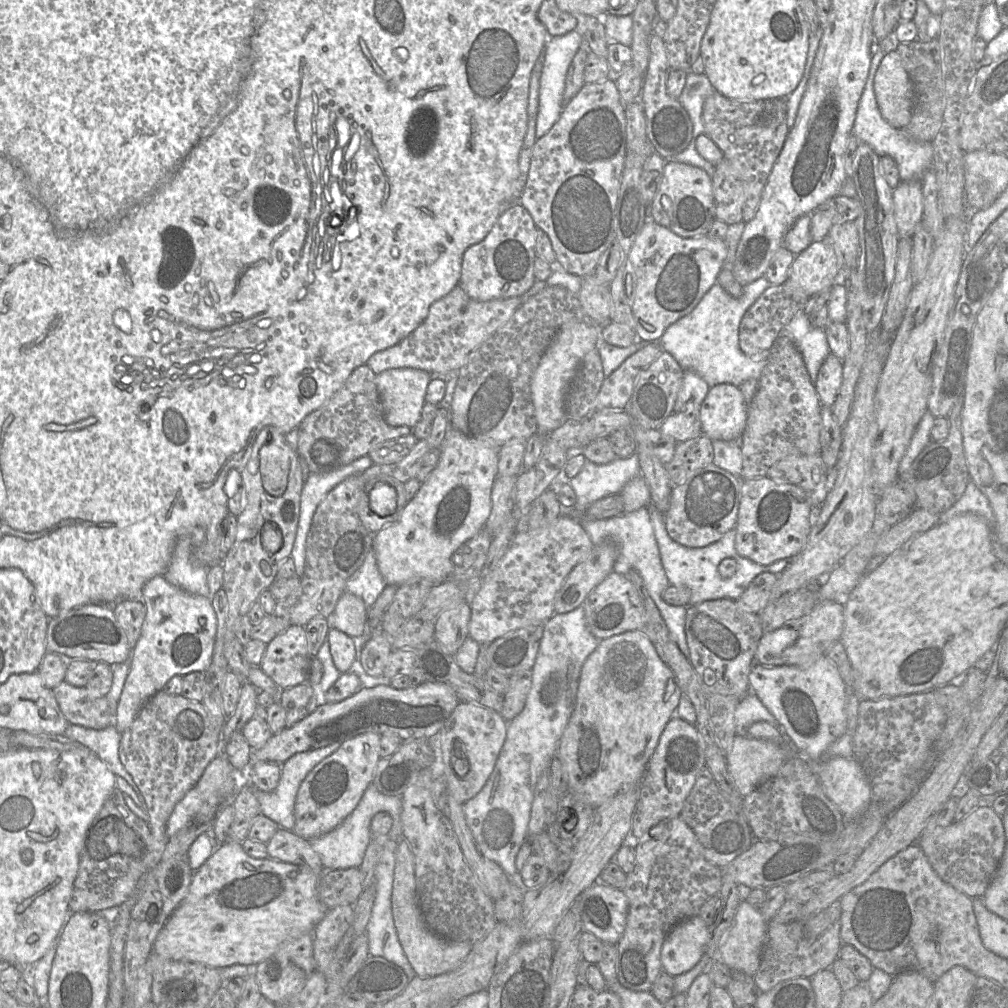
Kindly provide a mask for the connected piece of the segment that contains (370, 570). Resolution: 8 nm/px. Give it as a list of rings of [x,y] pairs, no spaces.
[[[372,549],[361,567],[347,580],[345,592],[361,597],[366,606],[370,607],[386,586]]]

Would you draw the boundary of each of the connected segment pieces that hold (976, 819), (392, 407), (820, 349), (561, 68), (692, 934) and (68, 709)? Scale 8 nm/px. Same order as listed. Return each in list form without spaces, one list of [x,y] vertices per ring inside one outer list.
[[[980,806],[959,822],[932,834],[921,834],[916,844],[923,850],[937,875],[968,897],[982,898],[1002,860],[1007,839],[1002,816]]]
[[[413,368],[389,369],[376,375],[376,386],[386,422],[413,430],[421,420],[427,387],[434,377]]]
[[[799,311],[784,326],[781,335],[788,337],[796,345],[814,382],[822,363],[831,353],[824,329],[812,326],[808,315]]]
[[[572,30],[548,38],[546,42],[540,78],[537,139],[544,136],[560,117],[567,72],[583,40],[584,37],[579,32]]]
[[[699,915],[677,924],[667,934],[661,949],[663,971],[673,977],[688,972],[700,961],[708,944],[708,926]]]
[[[66,681],[53,688],[61,712],[70,724],[101,730],[114,725],[116,714],[111,713],[106,695],[86,686],[77,687]]]

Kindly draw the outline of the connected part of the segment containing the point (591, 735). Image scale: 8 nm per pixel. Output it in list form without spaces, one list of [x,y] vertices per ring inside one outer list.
[[[636,630],[627,631],[599,640],[597,648],[582,666],[573,712],[563,731],[555,754],[555,757],[561,762],[563,772],[566,773],[568,788],[571,792],[580,801],[596,809],[621,791],[627,791],[636,781],[642,780],[666,724],[671,718],[676,717],[675,712],[682,697],[683,693],[677,684],[673,671],[659,657],[655,646],[645,634]]]

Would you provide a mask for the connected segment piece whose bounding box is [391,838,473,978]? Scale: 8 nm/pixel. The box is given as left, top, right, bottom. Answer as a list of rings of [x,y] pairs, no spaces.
[[[401,838],[395,851],[394,879],[391,894],[394,925],[403,951],[416,975],[434,977],[456,969],[468,956],[473,943],[442,938],[426,925],[418,904],[414,856],[408,842]]]

